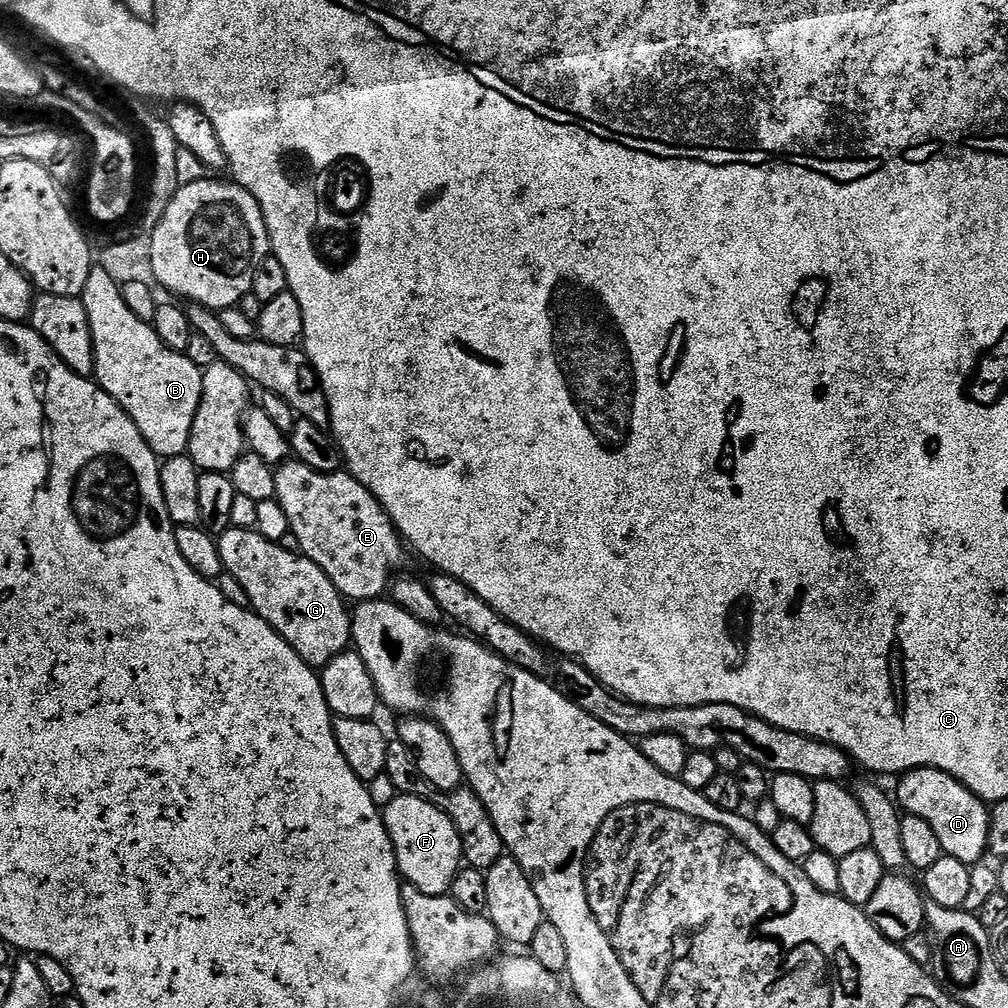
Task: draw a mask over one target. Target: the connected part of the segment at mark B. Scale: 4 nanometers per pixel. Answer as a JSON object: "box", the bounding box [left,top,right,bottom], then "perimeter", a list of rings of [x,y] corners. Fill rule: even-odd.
{"box":[82,267,203,457],"perimeter":[[[93,267],[90,278],[86,278],[82,299],[92,331],[96,359],[94,379],[106,394],[110,394],[110,398],[119,402],[120,408],[134,422],[134,426],[138,426],[142,438],[146,438],[150,450],[157,457],[183,456],[188,450],[194,418],[202,398],[203,371],[185,353],[175,352],[165,346],[151,324],[142,322],[142,318],[134,318],[126,302],[122,302],[120,290],[121,285],[100,267]]]}

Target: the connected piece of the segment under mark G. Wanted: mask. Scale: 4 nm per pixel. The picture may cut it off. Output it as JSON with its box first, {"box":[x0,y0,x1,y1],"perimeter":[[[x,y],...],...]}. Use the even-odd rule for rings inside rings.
{"box":[218,527,352,669],"perimeter":[[[230,527],[219,533],[218,543],[224,571],[238,578],[251,611],[258,613],[313,669],[323,669],[352,644],[352,617],[345,597],[307,556],[291,547],[283,548],[283,543],[267,540],[250,528]]]}

